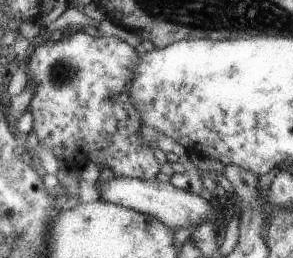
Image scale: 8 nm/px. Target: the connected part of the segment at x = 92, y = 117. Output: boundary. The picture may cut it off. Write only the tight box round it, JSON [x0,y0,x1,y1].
[25,31,161,180]

